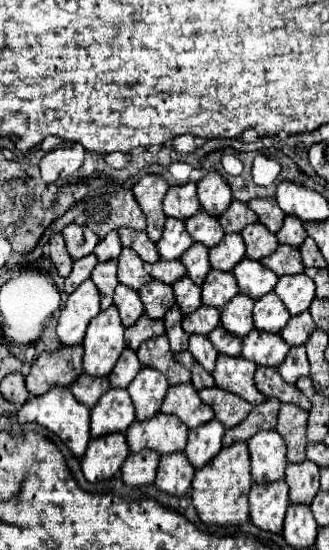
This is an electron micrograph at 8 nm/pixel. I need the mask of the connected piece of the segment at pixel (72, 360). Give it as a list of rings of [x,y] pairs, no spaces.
[[[61,346],[53,352],[43,352],[31,366],[29,374],[25,376],[27,390],[33,396],[39,396],[47,392],[47,388],[59,384],[59,386],[71,386],[79,374],[83,374],[81,368],[83,358],[83,346]]]

